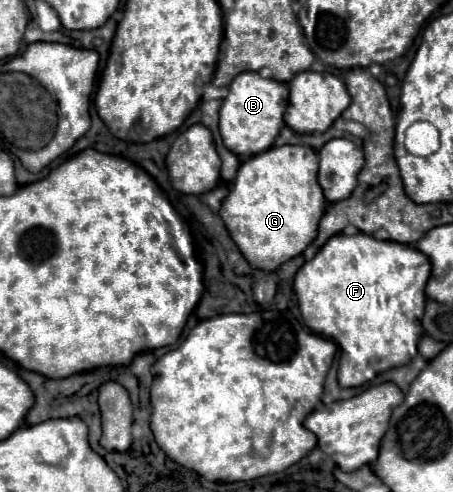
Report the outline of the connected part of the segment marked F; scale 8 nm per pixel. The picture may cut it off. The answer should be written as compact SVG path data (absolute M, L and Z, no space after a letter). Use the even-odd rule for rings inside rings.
M367 233L333 235L321 247L321 251L297 271L293 289L305 325L311 331L335 341L343 354L341 362L344 364L340 364L338 370L341 387L361 387L372 381L377 373L405 365L417 355L421 317L425 307L423 289L425 281L429 279L429 273L429 259L421 251L393 241L379 241Z

